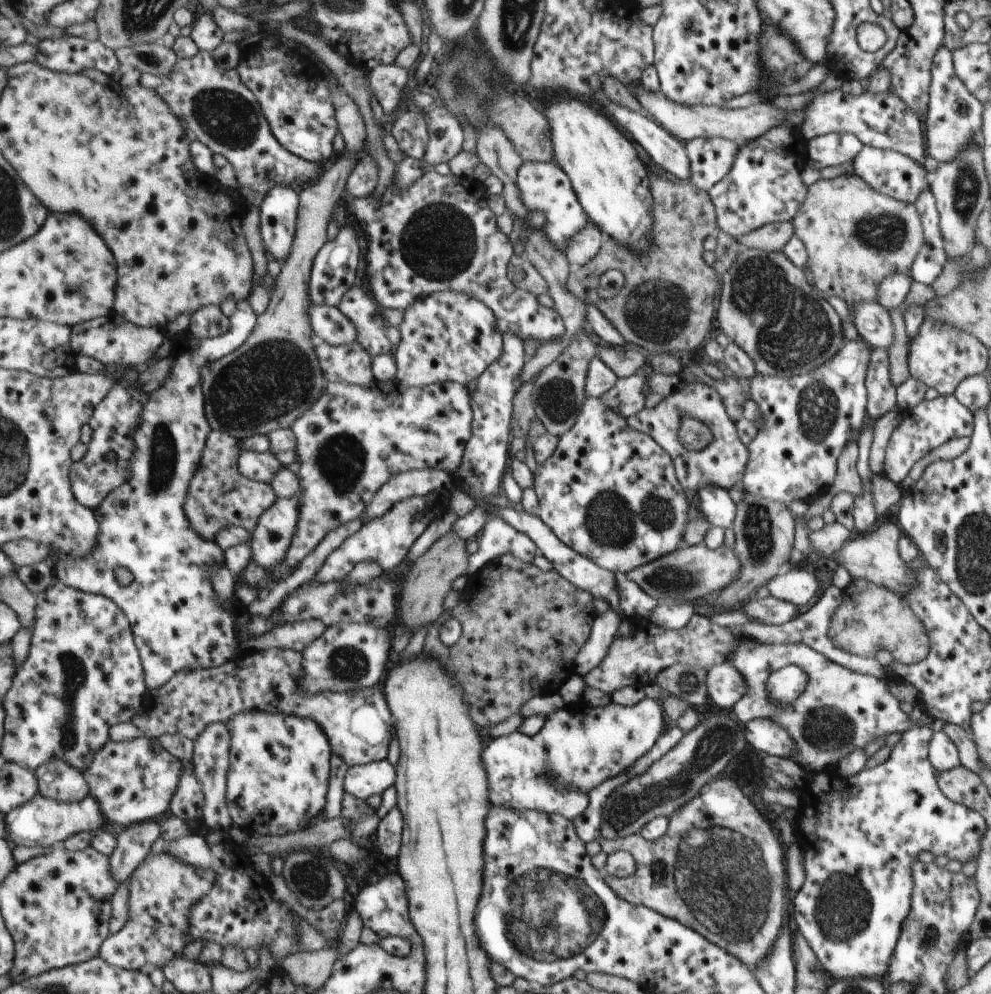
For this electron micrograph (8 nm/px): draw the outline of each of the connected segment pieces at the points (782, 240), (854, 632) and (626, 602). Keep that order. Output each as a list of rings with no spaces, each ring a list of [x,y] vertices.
[[[787,220],[771,222],[760,226],[742,237],[742,246],[749,249],[779,251],[784,244],[794,235],[793,222]]]
[[[862,578],[852,581],[842,590],[841,602],[831,615],[827,636],[841,650],[874,661],[879,648],[884,648],[893,661],[914,665],[928,656],[930,642],[924,624],[912,613],[901,595]]]
[[[616,573],[620,612],[626,618],[643,616],[648,618],[659,601],[645,594],[637,584],[631,582],[624,574]]]

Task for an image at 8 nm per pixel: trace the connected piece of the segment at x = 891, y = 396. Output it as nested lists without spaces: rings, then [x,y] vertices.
[[[870,347],[870,356],[865,373],[867,386],[867,420],[877,420],[895,406],[895,388],[887,374],[887,352],[882,348]]]

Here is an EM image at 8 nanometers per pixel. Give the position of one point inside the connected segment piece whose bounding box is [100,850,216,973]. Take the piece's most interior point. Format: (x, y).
(159, 928)

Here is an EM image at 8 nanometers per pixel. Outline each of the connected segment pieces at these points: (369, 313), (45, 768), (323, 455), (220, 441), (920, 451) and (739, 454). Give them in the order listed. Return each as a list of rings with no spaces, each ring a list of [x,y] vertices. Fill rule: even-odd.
[[[352,286],[338,306],[352,321],[356,330],[356,342],[374,357],[389,353],[389,341],[385,340],[383,320],[375,308],[375,302],[363,294],[361,288]]]
[[[52,758],[35,773],[40,779],[40,793],[44,797],[74,803],[90,795],[86,775],[60,758]]]
[[[373,380],[369,386],[352,385],[347,381],[330,381],[327,384],[327,388],[324,390],[324,394],[311,409],[308,410],[303,416],[300,416],[293,424],[292,429],[296,434],[298,445],[296,446],[296,453],[298,454],[297,460],[297,476],[300,478],[301,489],[304,493],[300,496],[300,522],[298,524],[296,533],[292,538],[292,545],[289,547],[286,559],[280,562],[276,567],[269,569],[269,574],[275,581],[283,581],[284,577],[293,576],[297,569],[303,564],[305,557],[308,557],[336,528],[339,528],[339,524],[347,524],[351,522],[353,518],[357,518],[357,514],[361,514],[365,510],[365,506],[371,502],[373,495],[377,492],[377,489],[389,480],[391,474],[397,474],[397,472],[405,472],[410,470],[421,470],[426,468],[438,468],[439,470],[446,470],[453,473],[460,466],[462,456],[464,452],[464,446],[468,442],[468,438],[471,434],[472,428],[472,404],[468,391],[465,386],[457,384],[453,381],[445,381],[440,383],[433,383],[422,387],[403,387],[395,380],[391,382],[377,382]]]
[[[212,431],[209,433],[200,466],[193,476],[192,484],[188,490],[188,498],[185,501],[185,516],[192,523],[193,528],[208,541],[215,541],[218,535],[230,526],[246,528],[253,534],[260,518],[276,504],[279,499],[276,490],[271,483],[264,483],[247,478],[241,474],[238,461],[240,460],[240,444],[233,435],[225,431]]]
[[[954,393],[939,395],[937,398],[921,401],[918,405],[903,411],[903,420],[892,431],[884,449],[884,463],[881,474],[896,485],[907,476],[910,467],[934,448],[951,438],[971,436],[974,417],[956,398]]]
[[[682,383],[651,408],[643,408],[633,416],[626,417],[626,423],[635,430],[648,434],[670,456],[678,483],[686,489],[699,490],[705,485],[717,485],[727,490],[742,482],[748,452],[737,436],[734,422],[727,416],[722,400],[713,387],[707,383]],[[682,417],[689,417],[707,425],[712,432],[707,446],[689,451],[678,438]]]

